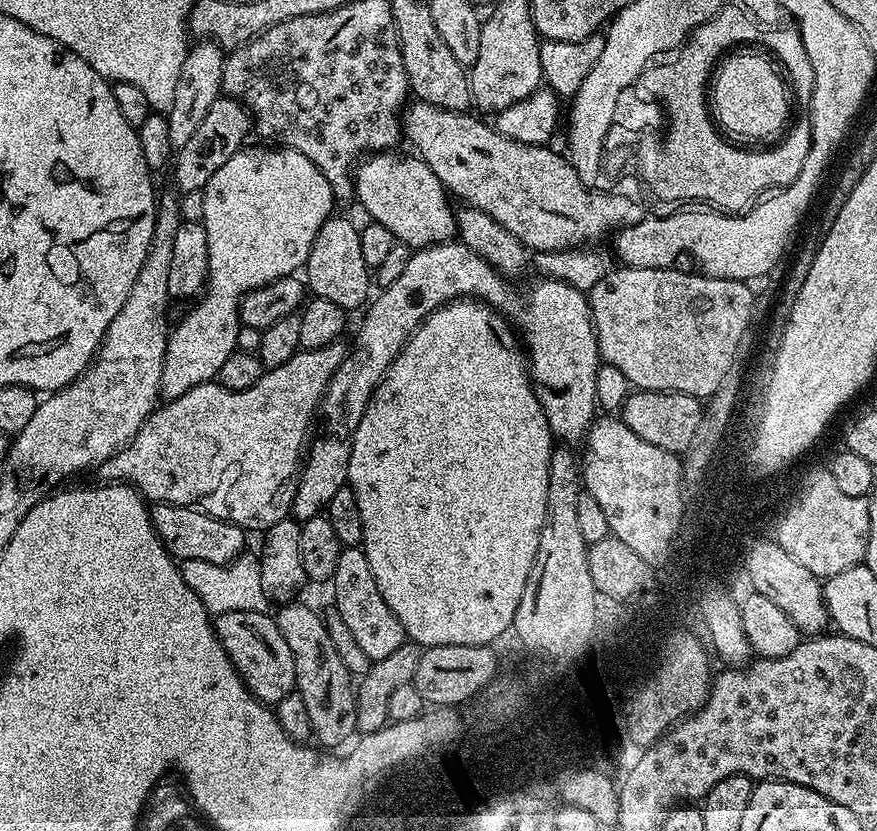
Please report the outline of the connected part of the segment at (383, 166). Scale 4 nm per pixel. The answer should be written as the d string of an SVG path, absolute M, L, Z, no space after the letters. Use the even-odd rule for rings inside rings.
M374 154L359 163L354 174L355 199L360 199L361 206L375 223L386 226L399 243L413 250L451 241L457 235L456 212L444 183L415 155L409 154L405 160L390 157Z

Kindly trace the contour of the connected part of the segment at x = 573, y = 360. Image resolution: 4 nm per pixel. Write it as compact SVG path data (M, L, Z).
M540 278L537 281L524 300L524 312L528 315L524 320L524 336L522 332L523 343L524 340L528 343L526 367L532 378L532 388L546 414L546 422L553 437L565 445L576 446L587 437L593 420L598 416L595 382L602 361L596 341L596 331L592 325L592 311L588 305L587 295L566 281L547 278Z

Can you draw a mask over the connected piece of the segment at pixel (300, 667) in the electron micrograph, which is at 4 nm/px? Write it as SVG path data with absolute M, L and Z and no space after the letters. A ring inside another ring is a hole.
M299 602L285 603L280 613L275 613L274 619L278 630L282 630L282 638L286 638L286 646L290 646L290 654L294 658L296 667L296 692L306 702L306 714L310 714L312 736L317 745L332 750L338 742L345 740L356 732L356 689L354 677L343 665L338 651L334 650L334 642L330 642L330 634L324 625L324 617L318 611L307 608Z

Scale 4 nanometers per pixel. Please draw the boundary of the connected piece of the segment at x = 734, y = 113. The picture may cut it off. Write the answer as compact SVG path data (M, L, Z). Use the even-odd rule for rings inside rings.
M748 30L741 31L732 40L732 58L716 58L705 73L704 82L701 85L701 103L704 107L705 120L718 134L718 139L724 143L724 148L730 148L733 152L743 153L743 156L765 156L779 151L788 145L792 138L791 132L796 132L800 124L812 123L812 118L798 116L796 106L796 94L792 86L792 74L786 72L786 66L782 60L772 54L764 54L764 48L760 48L760 36L757 35L748 48Z

